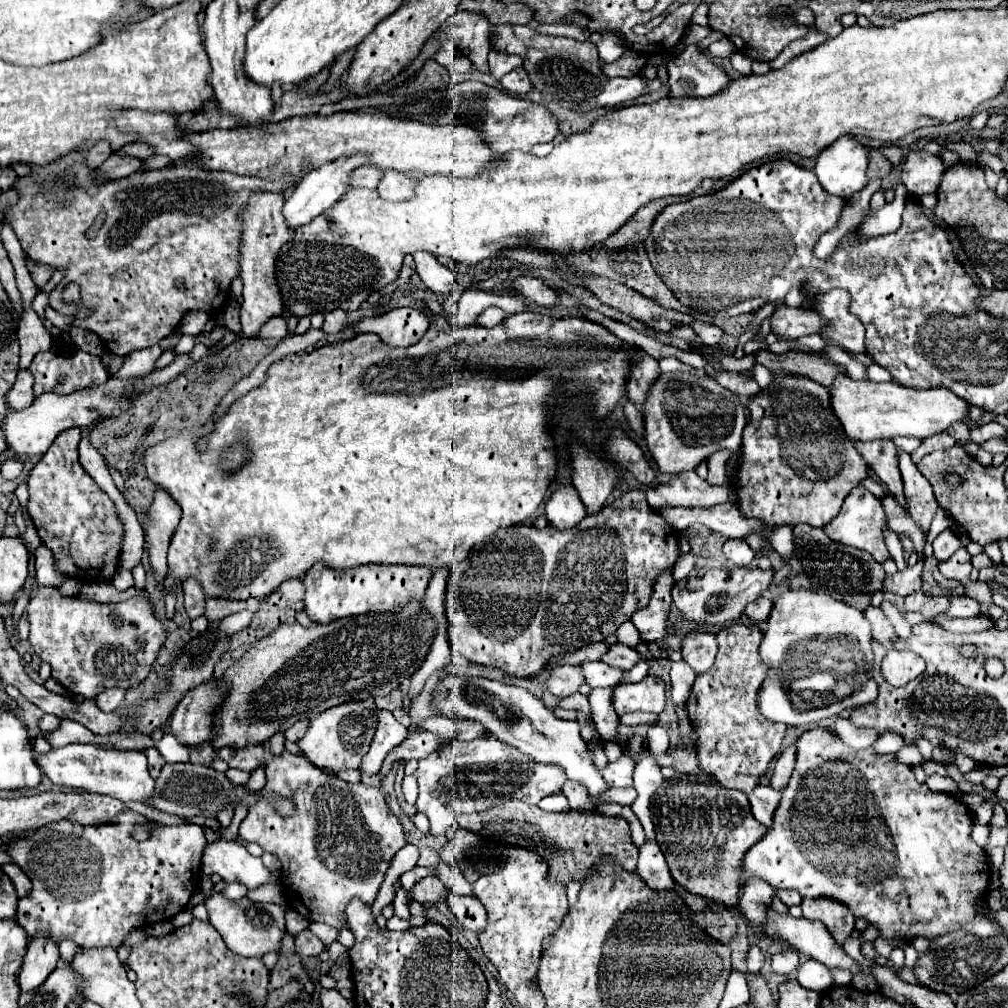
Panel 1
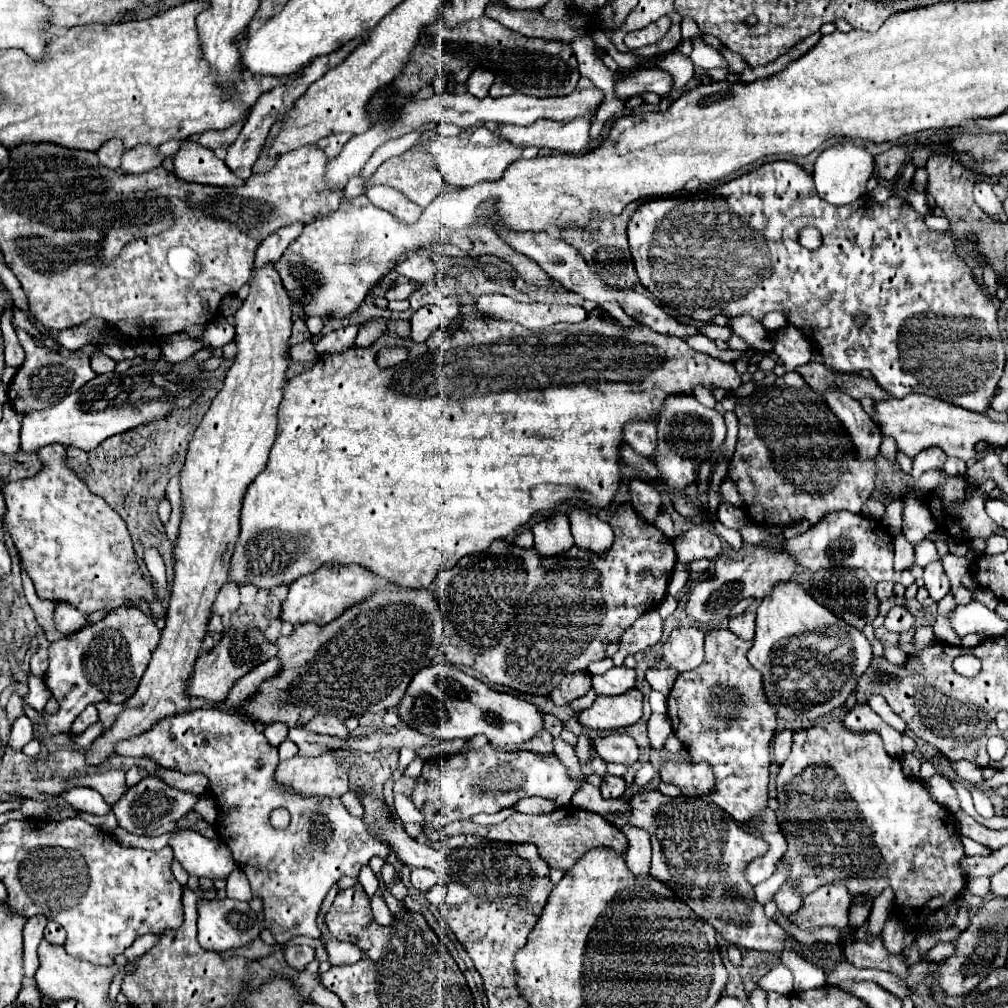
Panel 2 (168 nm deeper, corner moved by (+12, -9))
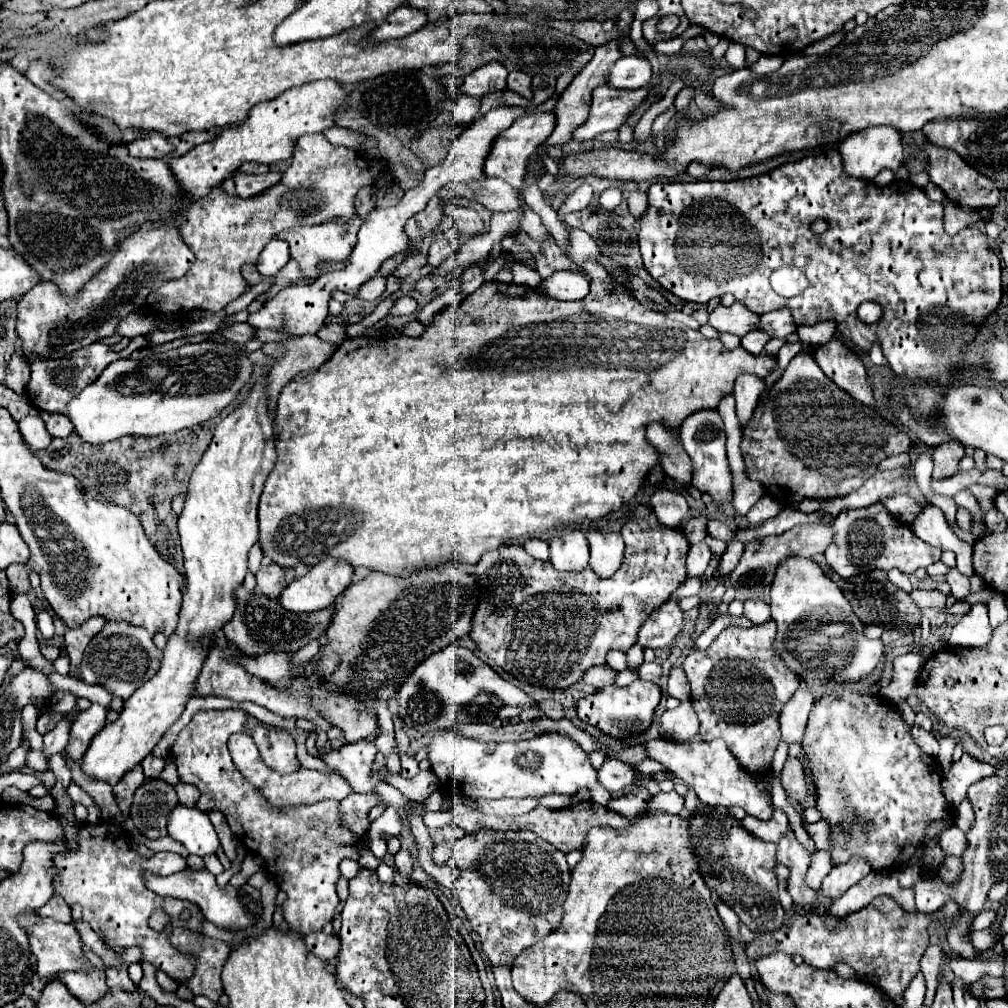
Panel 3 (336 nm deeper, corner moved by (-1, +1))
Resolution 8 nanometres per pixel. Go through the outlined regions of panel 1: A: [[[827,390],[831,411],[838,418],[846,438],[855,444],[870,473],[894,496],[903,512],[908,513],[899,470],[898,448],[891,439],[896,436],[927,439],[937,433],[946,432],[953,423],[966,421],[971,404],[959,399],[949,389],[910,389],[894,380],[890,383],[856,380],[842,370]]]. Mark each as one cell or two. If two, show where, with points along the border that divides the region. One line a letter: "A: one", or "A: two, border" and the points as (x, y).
A: two, border (890, 440), (883, 438), (854, 443)

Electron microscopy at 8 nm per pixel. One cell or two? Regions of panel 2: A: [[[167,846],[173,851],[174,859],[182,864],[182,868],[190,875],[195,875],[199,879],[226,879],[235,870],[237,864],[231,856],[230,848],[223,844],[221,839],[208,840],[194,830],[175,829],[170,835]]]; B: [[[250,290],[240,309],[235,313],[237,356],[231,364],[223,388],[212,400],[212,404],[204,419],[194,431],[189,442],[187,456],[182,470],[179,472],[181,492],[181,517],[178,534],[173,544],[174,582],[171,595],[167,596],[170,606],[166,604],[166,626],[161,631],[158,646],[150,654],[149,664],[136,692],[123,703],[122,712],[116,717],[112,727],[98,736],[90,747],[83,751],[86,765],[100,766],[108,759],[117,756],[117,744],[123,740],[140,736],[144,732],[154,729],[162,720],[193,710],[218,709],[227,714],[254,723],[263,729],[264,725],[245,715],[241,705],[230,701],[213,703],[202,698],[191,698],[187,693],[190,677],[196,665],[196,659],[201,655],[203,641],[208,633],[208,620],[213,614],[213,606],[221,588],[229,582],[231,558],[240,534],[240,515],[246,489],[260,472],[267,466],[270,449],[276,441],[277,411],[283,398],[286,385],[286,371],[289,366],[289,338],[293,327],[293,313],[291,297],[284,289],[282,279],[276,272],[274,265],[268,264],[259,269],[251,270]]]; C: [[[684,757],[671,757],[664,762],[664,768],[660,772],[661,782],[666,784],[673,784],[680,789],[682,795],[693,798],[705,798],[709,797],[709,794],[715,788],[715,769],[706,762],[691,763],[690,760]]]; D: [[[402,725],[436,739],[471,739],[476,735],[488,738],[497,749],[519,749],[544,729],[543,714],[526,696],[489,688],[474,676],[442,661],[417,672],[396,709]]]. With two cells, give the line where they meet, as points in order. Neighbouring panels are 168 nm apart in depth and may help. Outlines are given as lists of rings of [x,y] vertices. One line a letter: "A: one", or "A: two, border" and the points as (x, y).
A: one
B: one
C: one
D: one

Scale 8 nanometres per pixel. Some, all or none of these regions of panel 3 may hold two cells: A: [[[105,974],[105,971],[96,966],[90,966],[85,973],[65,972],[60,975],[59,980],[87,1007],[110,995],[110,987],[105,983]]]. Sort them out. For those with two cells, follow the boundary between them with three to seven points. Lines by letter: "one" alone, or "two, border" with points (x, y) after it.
A: one

